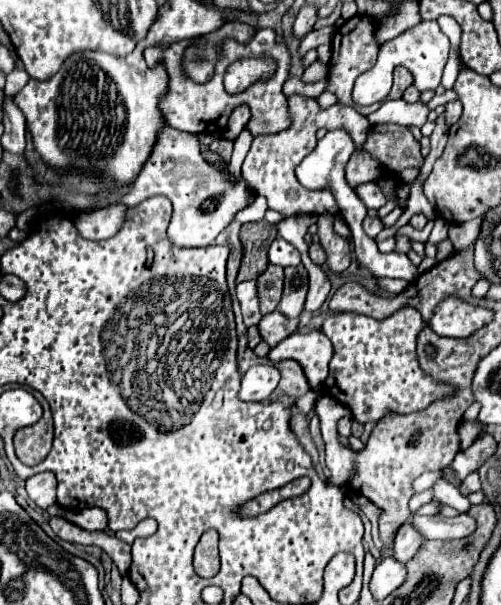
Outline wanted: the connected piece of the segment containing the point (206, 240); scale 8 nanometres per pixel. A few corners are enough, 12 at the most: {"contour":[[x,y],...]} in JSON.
{"contour":[[165,127],[121,203],[169,197],[167,239],[207,247],[249,205],[243,179]]}

